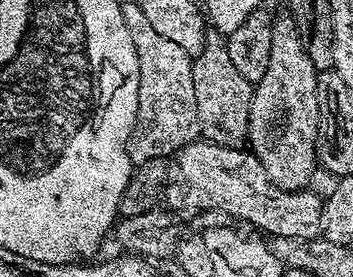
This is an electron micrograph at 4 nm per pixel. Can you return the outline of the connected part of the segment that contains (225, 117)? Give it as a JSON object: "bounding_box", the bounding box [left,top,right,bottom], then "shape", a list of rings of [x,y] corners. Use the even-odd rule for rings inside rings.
{"bounding_box":[193,32,254,148],"shape":[[[213,32],[206,37],[203,48],[193,58],[193,79],[195,80],[195,104],[201,125],[200,137],[216,146],[241,148],[249,136],[249,113],[254,83],[248,82],[231,64],[227,56],[226,39]]]}

